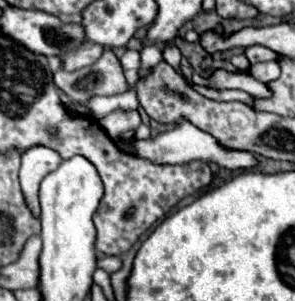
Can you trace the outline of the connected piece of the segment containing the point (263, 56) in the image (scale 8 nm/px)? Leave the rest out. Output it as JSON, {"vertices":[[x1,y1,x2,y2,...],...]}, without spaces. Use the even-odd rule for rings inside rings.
{"vertices":[[249,46,249,48,245,50,245,56,249,58,249,62,251,62,251,64,279,58,279,54,277,54,277,52,273,52,273,50,267,50,267,46]]}

